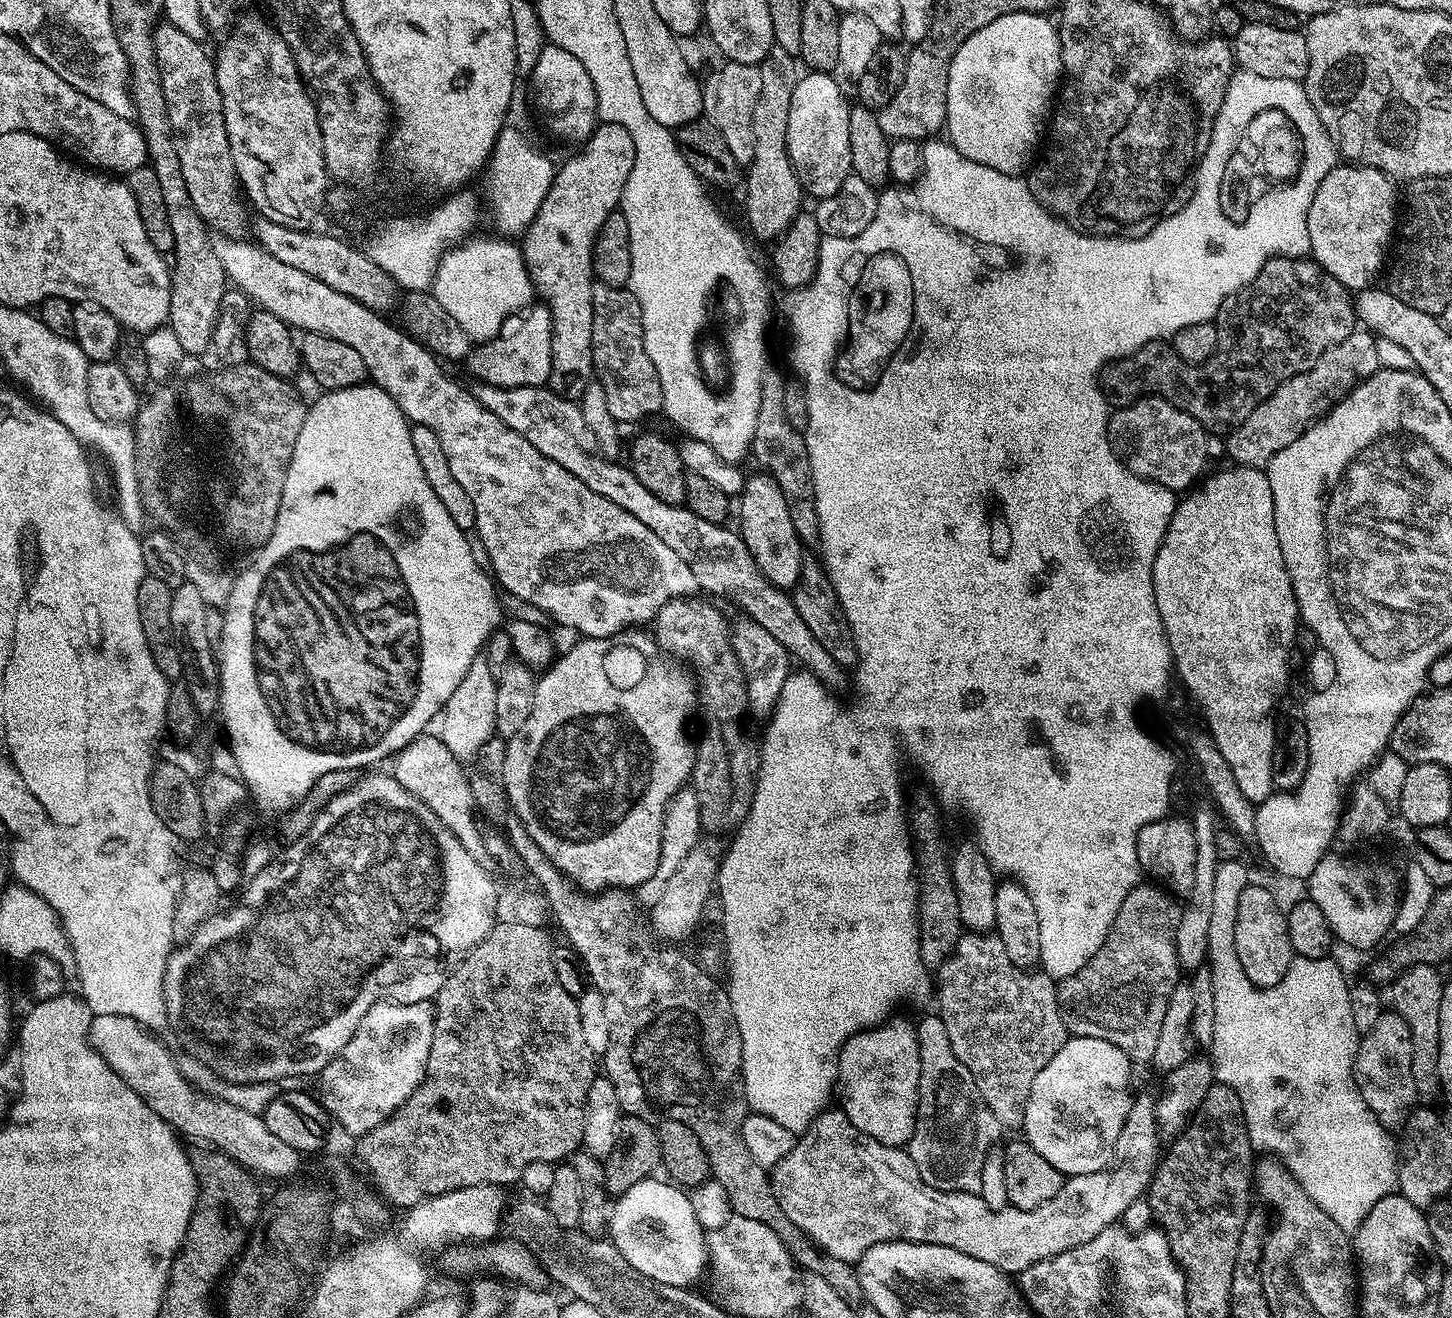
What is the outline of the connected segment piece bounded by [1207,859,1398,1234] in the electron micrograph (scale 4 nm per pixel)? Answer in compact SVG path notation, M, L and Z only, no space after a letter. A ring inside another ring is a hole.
M1243 859L1239 860L1221 860L1216 865L1216 881L1214 882L1214 914L1210 917L1210 938L1208 939L1207 959L1212 960L1212 969L1210 975L1214 982L1214 1014L1213 1014L1213 1032L1210 1037L1212 1043L1212 1053L1210 1059L1212 1067L1216 1070L1217 1081L1226 1086L1230 1086L1238 1094L1238 1098L1242 1102L1242 1110L1246 1118L1246 1126L1250 1134L1250 1142L1253 1149L1259 1150L1264 1154L1271 1154L1275 1159L1281 1160L1290 1170L1290 1174L1294 1174L1294 1178L1302 1186L1302 1190L1306 1194L1310 1194L1310 1198L1314 1198L1314 1202L1326 1214L1330 1214L1330 1218L1334 1218L1334 1222L1338 1222L1338 1226L1342 1231L1349 1234L1355 1234L1358 1226L1362 1226L1362 1222L1366 1218L1366 1214L1370 1214L1370 1210L1374 1210L1376 1203L1382 1198L1393 1195L1397 1191L1396 1183L1396 1161L1398 1159L1398 1148L1390 1137L1389 1129L1382 1126L1382 1122L1378 1122L1378 1118L1370 1110L1370 1106L1366 1106L1366 1102L1362 1098L1362 1094L1356 1088L1356 1079L1352 1073L1354 1066L1354 1058L1356 1057L1356 1046L1358 1043L1358 1033L1354 1026L1354 1018L1350 1014L1350 1002L1348 1001L1349 981L1344 981L1344 972L1340 968L1336 968L1336 964L1332 958L1319 960L1318 958L1310 958L1309 960L1293 959L1290 970L1286 974L1286 978L1282 978L1282 982L1277 988L1255 988L1250 982L1250 978L1246 978L1246 974L1242 970L1242 966L1238 962L1238 954L1234 946L1234 922L1236 921L1236 905L1234 902L1238 898L1238 894L1242 894L1242 890L1246 890L1250 883L1248 877L1248 868L1244 865Z

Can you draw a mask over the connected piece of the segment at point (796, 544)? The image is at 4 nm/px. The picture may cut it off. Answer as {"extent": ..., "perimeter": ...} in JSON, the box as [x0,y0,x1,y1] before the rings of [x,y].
{"extent":[738,474,806,590],"perimeter":[[[766,474],[759,475],[749,475],[745,479],[744,489],[740,491],[738,531],[765,579],[778,589],[791,590],[795,588],[800,570],[806,563],[806,552],[794,530],[794,522],[790,522],[790,510],[786,506],[786,498],[782,498],[782,490],[778,490],[778,484]]]}

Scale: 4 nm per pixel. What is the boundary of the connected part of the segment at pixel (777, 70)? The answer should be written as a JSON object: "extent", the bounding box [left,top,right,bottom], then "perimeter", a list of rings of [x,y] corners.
{"extent":[744,46,802,238],"perimeter":[[[775,46],[770,50],[770,54],[766,54],[766,58],[758,65],[760,73],[762,74],[762,90],[758,90],[758,102],[754,102],[754,158],[752,163],[747,167],[746,170],[746,184],[748,180],[748,189],[744,192],[744,208],[748,211],[748,224],[757,232],[758,235],[768,238],[779,237],[780,233],[784,232],[785,229],[792,224],[793,220],[796,219],[797,214],[802,210],[802,204],[800,204],[800,196],[802,197],[802,189],[800,186],[799,178],[796,177],[794,166],[791,165],[790,154],[787,153],[786,144],[786,132],[789,125],[789,111],[790,111],[790,98],[793,97],[795,84],[798,79],[798,71],[796,72],[796,64],[798,68],[797,57],[786,54],[786,50],[777,48]]]}

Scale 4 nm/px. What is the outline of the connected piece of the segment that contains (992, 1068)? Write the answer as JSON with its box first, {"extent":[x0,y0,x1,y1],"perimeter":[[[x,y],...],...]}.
{"extent":[934,930,1070,1129],"perimeter":[[[968,930],[961,934],[958,942],[952,948],[952,955],[946,956],[944,961],[940,963],[940,967],[935,969],[934,1000],[940,1003],[938,1014],[942,1018],[942,1022],[946,1022],[946,1034],[950,1034],[950,1046],[954,1046],[954,1054],[958,1058],[958,1062],[962,1062],[966,1066],[966,1070],[970,1070],[970,1074],[974,1078],[974,1082],[978,1086],[986,1106],[990,1106],[990,1110],[994,1113],[994,1118],[998,1118],[1001,1129],[1019,1129],[1023,1125],[1026,1102],[1030,1098],[1030,1086],[1034,1086],[1034,1078],[1038,1078],[1042,1066],[1046,1066],[1046,1062],[1050,1062],[1050,1058],[1054,1058],[1054,1054],[1058,1054],[1058,1050],[1062,1050],[1064,1043],[1070,1039],[1066,1026],[1062,1022],[1060,1003],[1056,993],[1057,987],[1057,981],[1053,980],[1051,976],[1047,976],[1043,970],[1029,970],[1027,967],[1019,968],[1006,954],[1000,936],[985,934],[980,930]]]}

